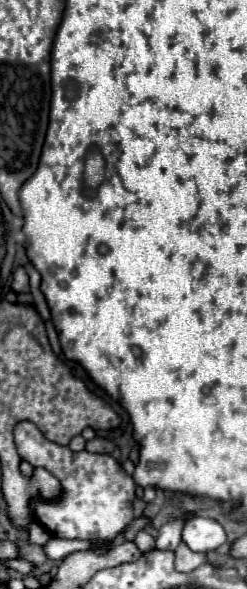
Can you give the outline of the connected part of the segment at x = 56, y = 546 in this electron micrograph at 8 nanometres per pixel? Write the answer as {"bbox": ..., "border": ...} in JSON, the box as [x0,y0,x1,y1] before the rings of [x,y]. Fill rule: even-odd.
{"bbox":[42,537,94,561],"border":[[[52,537],[42,549],[46,553],[48,559],[52,561],[62,561],[64,557],[68,557],[70,553],[76,553],[76,551],[86,551],[86,549],[92,549],[94,547],[94,541],[68,541],[68,539],[58,539],[58,537]]]}

